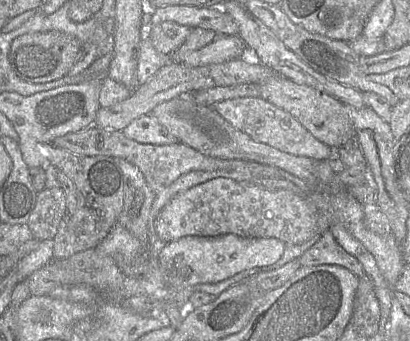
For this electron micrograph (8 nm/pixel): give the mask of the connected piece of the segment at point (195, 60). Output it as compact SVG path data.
M217 34L208 45L187 55L182 63L187 67L224 63L246 55L245 41L238 35Z

